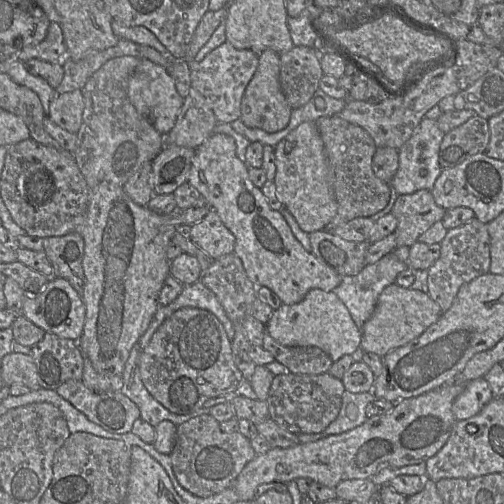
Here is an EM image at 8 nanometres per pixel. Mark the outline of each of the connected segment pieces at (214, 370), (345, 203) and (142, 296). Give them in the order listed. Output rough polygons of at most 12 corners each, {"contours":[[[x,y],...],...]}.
{"contours":[[[183,307],[139,357],[150,394],[175,414],[243,379],[211,312]],[[339,115],[315,123],[332,170],[332,231],[371,217],[390,200],[377,147]],[[91,188],[78,344],[122,374],[170,275],[170,223]]]}

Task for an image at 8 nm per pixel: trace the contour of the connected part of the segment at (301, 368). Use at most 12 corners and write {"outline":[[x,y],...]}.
{"outline":[[266,331],[262,348],[293,374],[327,373],[333,363],[313,346],[288,347]]}

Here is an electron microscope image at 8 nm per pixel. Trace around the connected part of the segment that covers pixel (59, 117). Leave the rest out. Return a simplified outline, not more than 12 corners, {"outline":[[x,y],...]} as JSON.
{"outline":[[81,90],[60,93],[48,118],[77,134],[85,103]]}

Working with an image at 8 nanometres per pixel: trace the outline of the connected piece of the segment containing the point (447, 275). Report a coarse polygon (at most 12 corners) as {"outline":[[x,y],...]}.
{"outline":[[487,224],[449,229],[428,268],[445,312],[463,284],[490,270]]}

